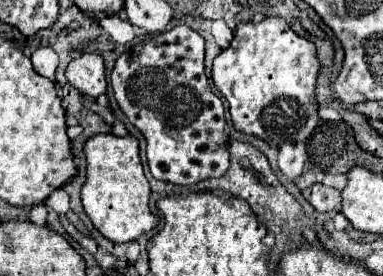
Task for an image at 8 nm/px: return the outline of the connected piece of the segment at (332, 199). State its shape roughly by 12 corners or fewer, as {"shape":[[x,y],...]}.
{"shape":[[316,183],[304,191],[320,213],[338,209],[340,191]]}

